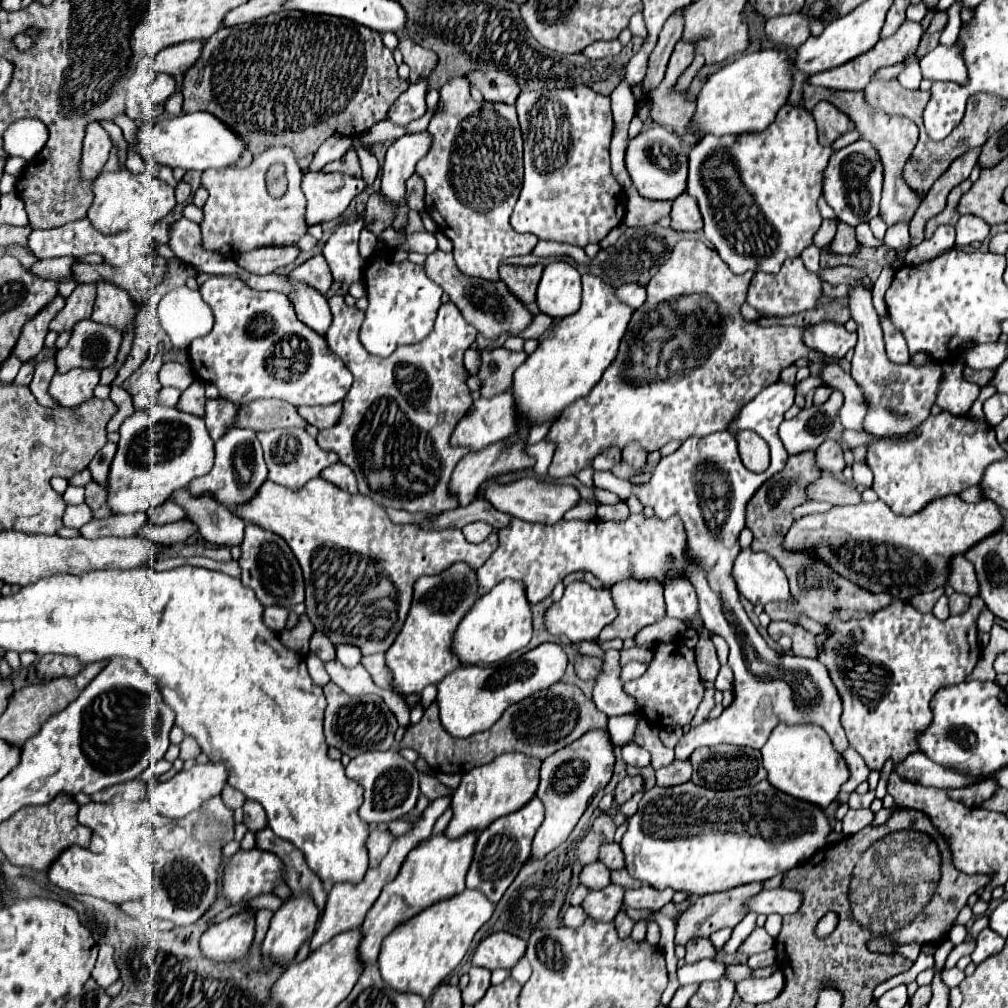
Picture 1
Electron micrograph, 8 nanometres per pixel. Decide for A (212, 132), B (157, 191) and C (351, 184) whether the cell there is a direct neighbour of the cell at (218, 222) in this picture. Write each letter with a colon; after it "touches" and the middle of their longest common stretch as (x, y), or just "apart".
A: touches (216, 168)
B: apart
C: touches (305, 201)

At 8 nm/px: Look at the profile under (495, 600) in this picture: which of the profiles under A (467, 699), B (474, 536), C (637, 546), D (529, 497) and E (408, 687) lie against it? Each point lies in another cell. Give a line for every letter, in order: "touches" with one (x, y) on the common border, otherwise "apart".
A: touches (488, 664)
B: apart
C: touches (515, 580)
D: apart
E: touches (455, 629)

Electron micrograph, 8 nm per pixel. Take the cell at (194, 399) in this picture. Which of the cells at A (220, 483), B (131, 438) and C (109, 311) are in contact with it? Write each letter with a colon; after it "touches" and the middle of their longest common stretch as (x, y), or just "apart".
A: apart
B: touches (190, 413)
C: apart

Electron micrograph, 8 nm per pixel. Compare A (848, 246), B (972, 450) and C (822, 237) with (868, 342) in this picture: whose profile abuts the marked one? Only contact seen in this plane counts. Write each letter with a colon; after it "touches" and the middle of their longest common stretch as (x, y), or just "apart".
A: apart
B: touches (891, 436)
C: apart

